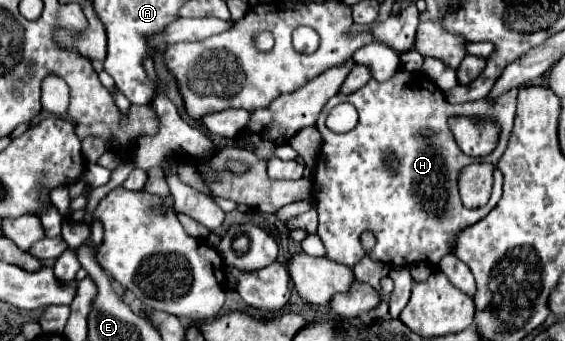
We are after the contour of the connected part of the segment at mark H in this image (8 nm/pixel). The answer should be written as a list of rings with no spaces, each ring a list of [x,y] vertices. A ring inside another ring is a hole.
[[[398,68],[394,76],[386,82],[370,80],[366,86],[354,94],[336,94],[322,108],[316,122],[322,134],[322,150],[316,160],[312,174],[312,196],[318,210],[318,230],[320,240],[326,248],[326,258],[354,268],[366,254],[360,246],[360,234],[370,230],[376,236],[376,246],[370,252],[370,260],[388,266],[410,266],[426,262],[438,266],[446,254],[454,254],[452,242],[464,228],[480,222],[502,196],[502,172],[494,170],[494,188],[486,206],[466,208],[460,200],[458,178],[460,170],[474,162],[498,164],[502,158],[516,114],[516,94],[518,90],[508,90],[494,102],[480,98],[478,102],[450,104],[444,92],[422,78],[420,72],[406,72]],[[338,102],[350,102],[360,114],[360,122],[346,134],[336,134],[326,128],[326,116]],[[454,114],[474,116],[474,118],[498,118],[502,126],[500,144],[488,156],[472,158],[466,156],[452,132],[448,130],[448,118]],[[428,128],[432,132],[424,138],[420,132]],[[396,156],[398,170],[390,172],[386,168],[386,158]]]

